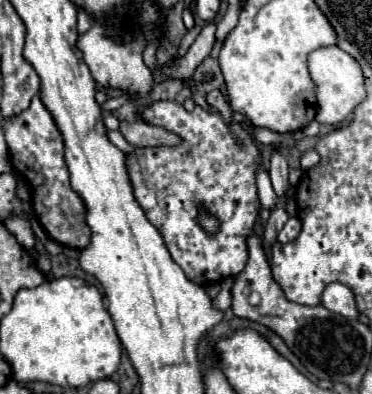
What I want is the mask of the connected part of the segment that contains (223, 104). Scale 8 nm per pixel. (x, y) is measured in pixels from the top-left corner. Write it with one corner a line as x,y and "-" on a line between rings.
213,90
211,94
207,94
207,100
209,100
209,104
221,114
221,118
225,120
225,124
233,124
233,108
231,108
231,104
223,98
221,90

